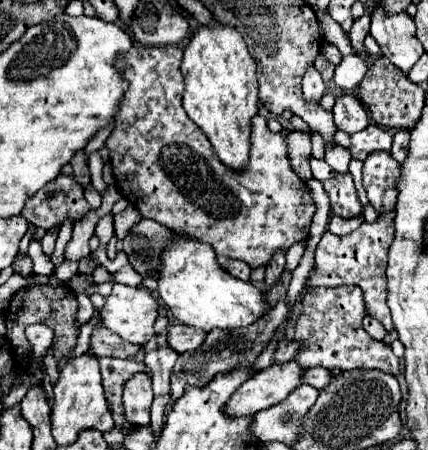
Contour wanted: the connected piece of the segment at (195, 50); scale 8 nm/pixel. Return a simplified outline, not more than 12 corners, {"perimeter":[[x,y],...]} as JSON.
{"perimeter":[[232,26],[184,50],[184,110],[220,162],[248,164],[256,64]]}

